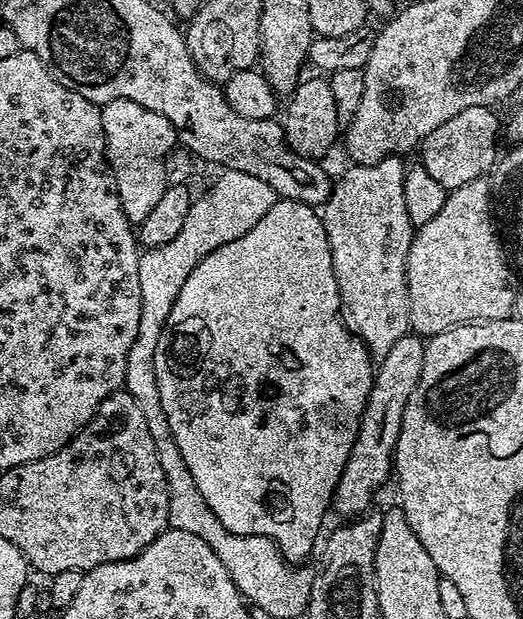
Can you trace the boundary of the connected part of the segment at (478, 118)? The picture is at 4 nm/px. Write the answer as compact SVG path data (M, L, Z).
M487 105L466 107L466 111L458 111L454 119L446 119L442 127L430 131L430 135L420 142L419 164L424 165L444 189L457 189L462 183L470 183L470 179L478 179L489 172L487 169L496 161L496 140L502 137L502 121L496 118L496 111Z

